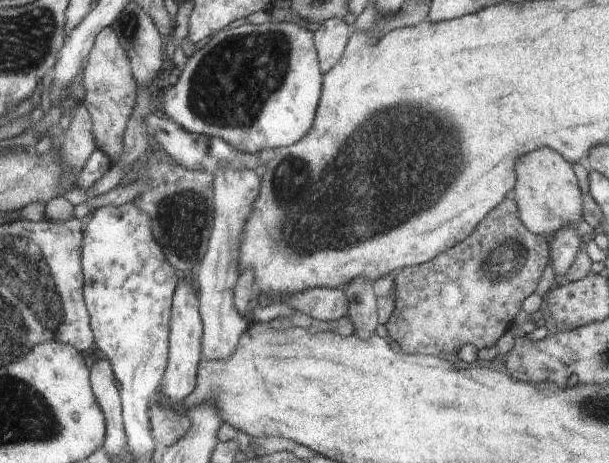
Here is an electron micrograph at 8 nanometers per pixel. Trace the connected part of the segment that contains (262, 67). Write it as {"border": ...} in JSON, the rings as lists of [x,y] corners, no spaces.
{"border":[[[241,22],[236,28],[226,27],[214,34],[208,43],[200,48],[200,50],[192,51],[189,59],[180,74],[179,81],[171,88],[165,91],[164,106],[162,106],[161,114],[168,116],[170,120],[174,120],[180,128],[184,128],[187,132],[195,134],[204,134],[211,138],[218,138],[228,142],[232,148],[240,150],[244,153],[256,154],[265,148],[279,148],[294,145],[296,142],[302,141],[302,138],[309,134],[313,129],[313,123],[316,121],[316,108],[318,108],[318,100],[321,100],[320,90],[322,90],[322,72],[318,68],[318,56],[316,56],[316,43],[313,41],[313,31],[310,28],[302,28],[298,24],[292,22],[266,22],[266,24],[254,25]]]}

